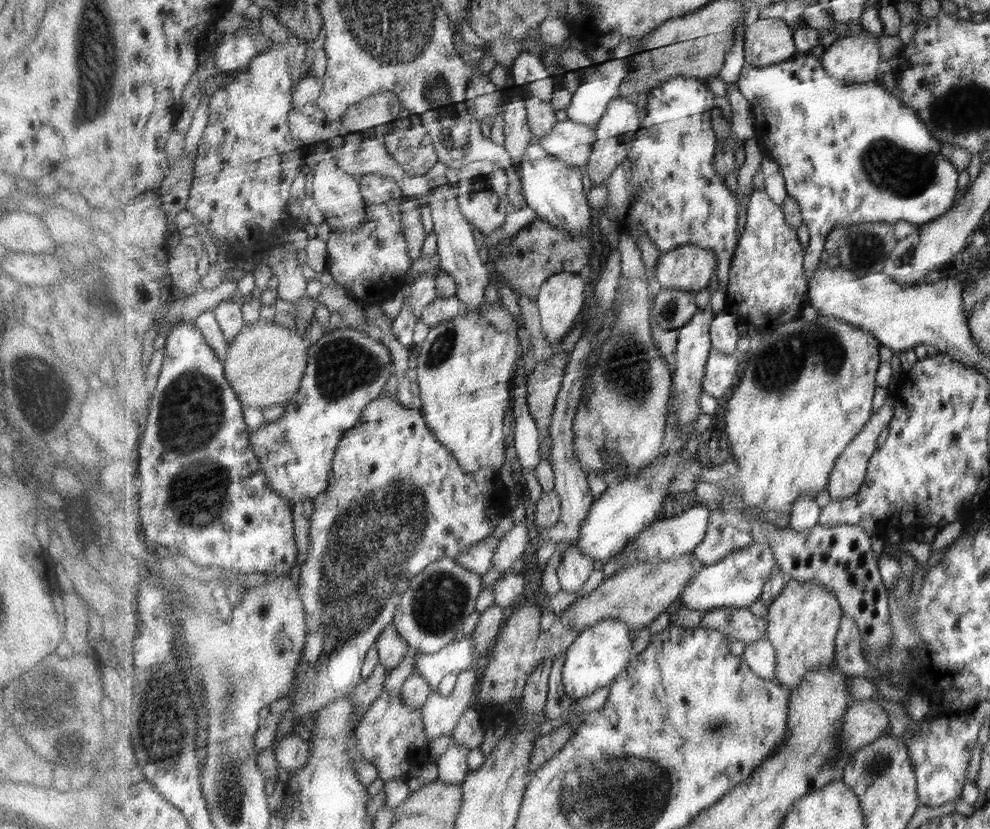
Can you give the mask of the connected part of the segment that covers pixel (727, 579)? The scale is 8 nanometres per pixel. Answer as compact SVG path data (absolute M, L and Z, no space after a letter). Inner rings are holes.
M754 542L743 550L727 555L721 562L703 566L695 578L691 578L679 601L683 607L704 612L725 607L749 608L762 598L763 588L774 573L775 566L778 566L778 559L773 547L769 543Z

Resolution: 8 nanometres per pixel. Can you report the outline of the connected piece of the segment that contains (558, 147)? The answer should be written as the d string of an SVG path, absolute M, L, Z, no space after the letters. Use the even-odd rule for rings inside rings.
M567 118L559 121L549 134L539 137L547 153L565 161L567 165L585 168L594 153L597 126L583 125Z

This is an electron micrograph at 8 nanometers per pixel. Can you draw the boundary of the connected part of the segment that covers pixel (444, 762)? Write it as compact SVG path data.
M450 742L446 752L436 762L438 766L439 779L451 784L463 784L466 776L470 773L467 754L467 745Z

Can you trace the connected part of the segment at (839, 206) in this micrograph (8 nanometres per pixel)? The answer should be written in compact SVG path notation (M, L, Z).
M797 51L794 57L783 62L775 70L771 70L768 67L759 68L745 63L741 69L740 77L735 83L753 104L762 104L764 106L766 124L763 125L763 128L768 133L769 141L767 146L770 152L769 156L775 158L775 162L777 162L782 171L786 193L799 201L803 220L809 229L810 240L806 249L805 260L806 274L808 276L813 274L817 267L821 265L821 254L826 250L825 241L827 241L827 235L837 226L843 227L845 225L868 222L889 222L895 224L895 222L904 220L914 227L918 227L941 218L953 206L958 204L960 196L963 194L959 186L957 186L959 170L951 164L951 160L946 155L942 142L933 134L929 135L929 128L927 128L926 122L917 114L917 111L903 104L902 99L898 95L889 92L883 86L883 83L872 80L866 83L851 84L841 81L837 77L831 77L831 74L827 73L822 60L810 54L809 51L807 53Z

